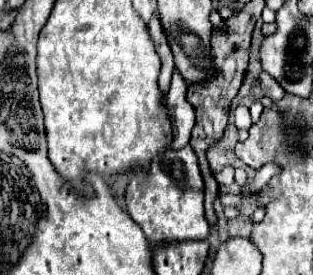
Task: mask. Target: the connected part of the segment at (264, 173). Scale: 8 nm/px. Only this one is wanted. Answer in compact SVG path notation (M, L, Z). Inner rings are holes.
M273 163L263 165L263 167L255 173L255 177L249 181L249 185L247 185L247 189L245 189L245 195L251 197L251 195L259 193L259 191L269 183L269 179L271 179L273 175L277 175L277 173L281 173L281 167L277 167L277 165L273 165Z

